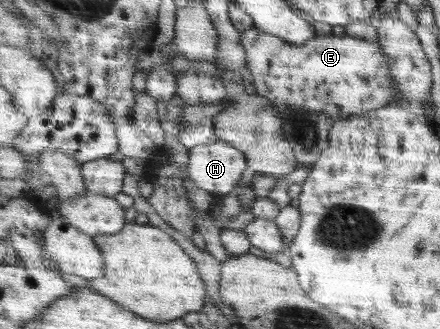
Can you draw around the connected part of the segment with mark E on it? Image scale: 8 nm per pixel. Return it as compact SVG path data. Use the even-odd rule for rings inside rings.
M255 28L244 32L242 41L256 93L272 100L276 106L294 105L294 108L326 112L342 120L388 107L402 93L394 80L390 57L379 40L370 42L347 34L344 37L318 36L304 45L296 45Z

